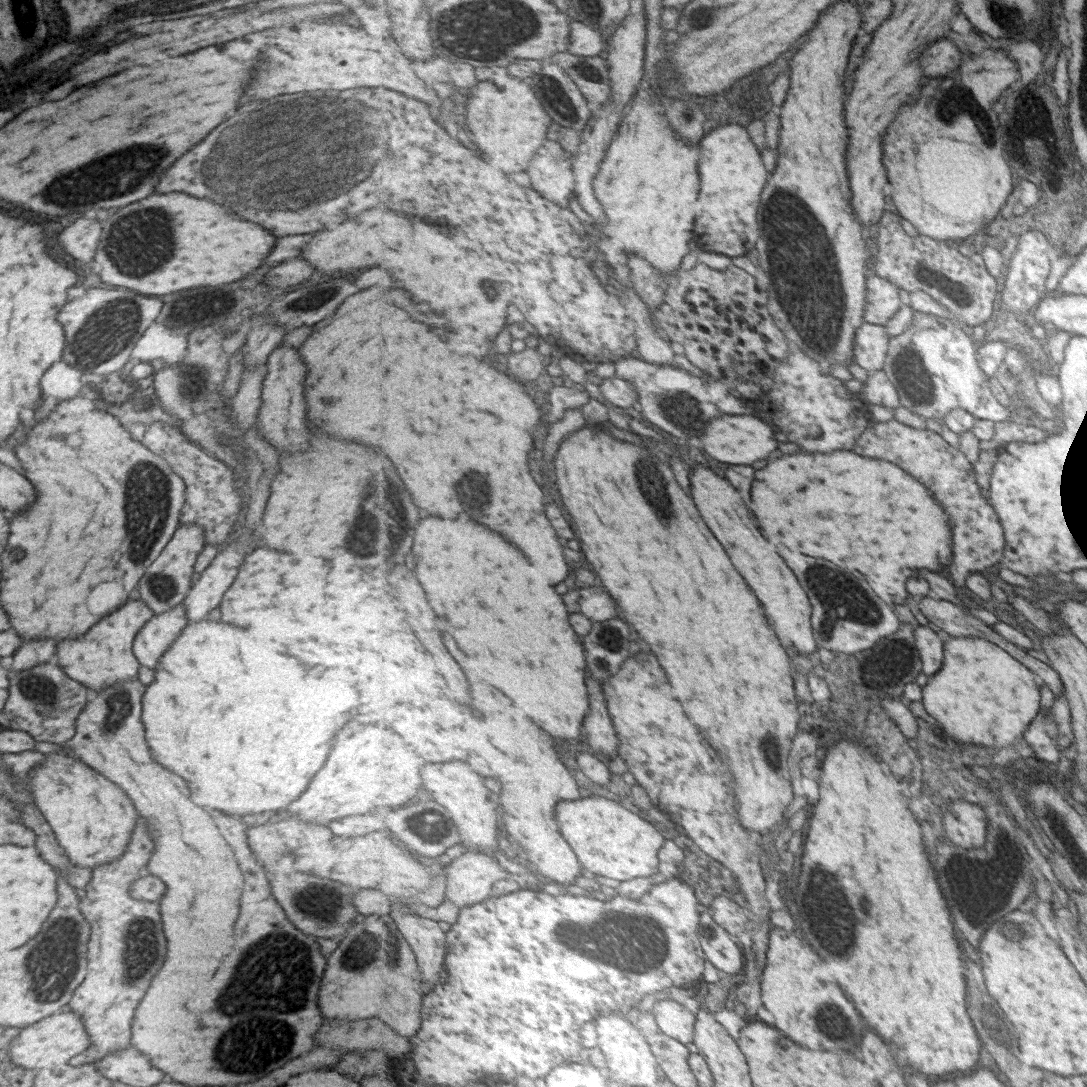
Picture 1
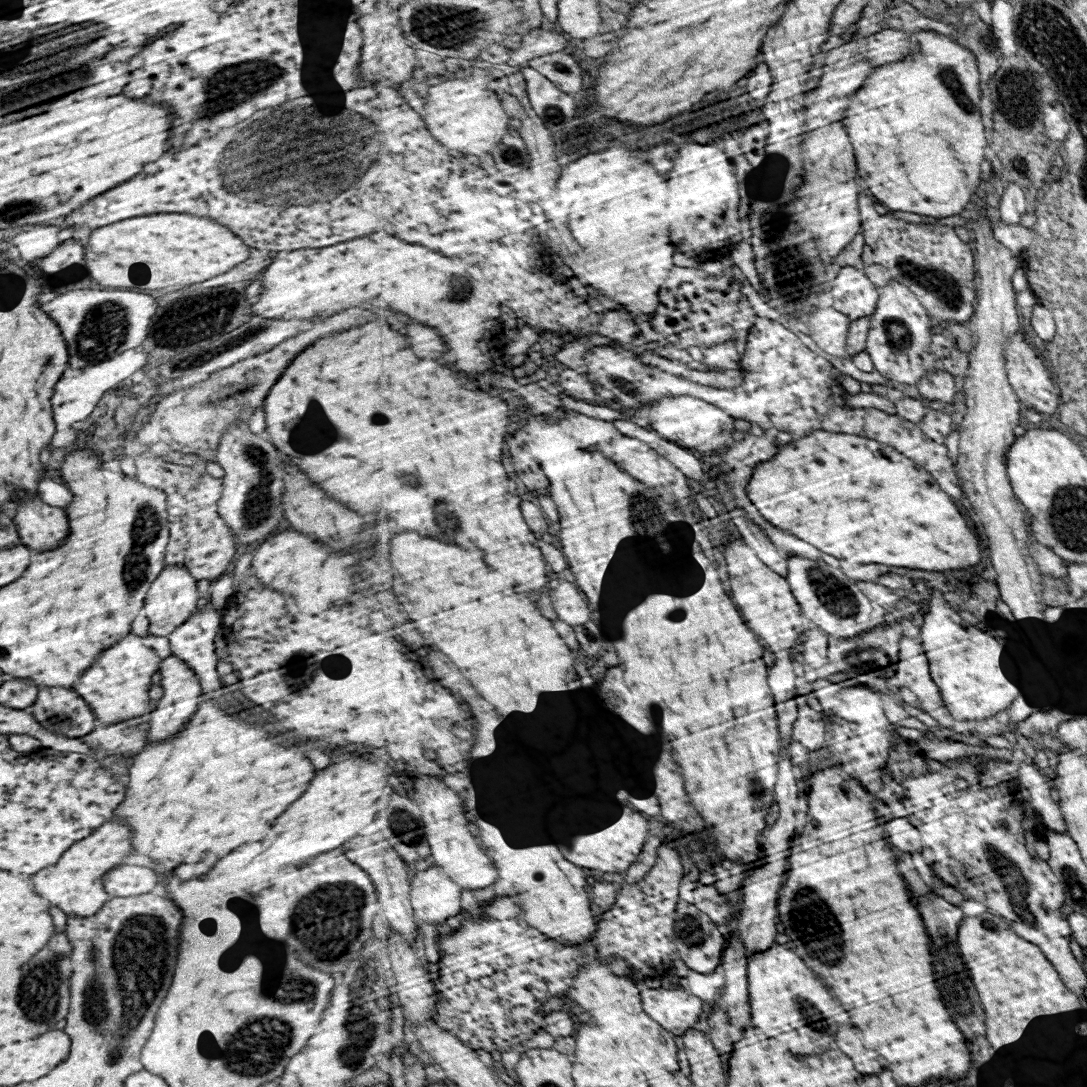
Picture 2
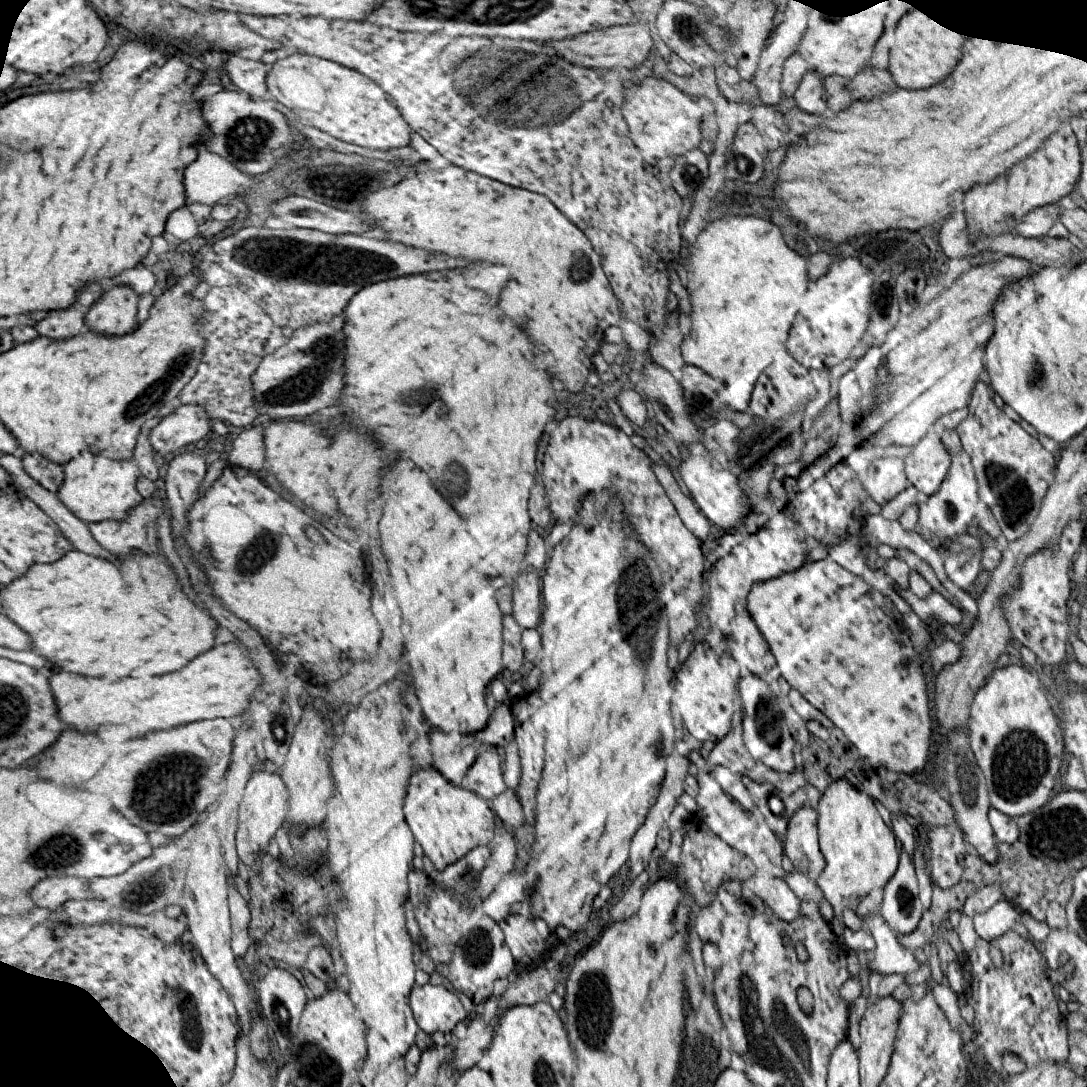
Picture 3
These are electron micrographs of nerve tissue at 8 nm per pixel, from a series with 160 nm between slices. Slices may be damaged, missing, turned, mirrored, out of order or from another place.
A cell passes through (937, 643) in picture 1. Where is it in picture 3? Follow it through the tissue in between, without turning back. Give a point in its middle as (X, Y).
(803, 849)

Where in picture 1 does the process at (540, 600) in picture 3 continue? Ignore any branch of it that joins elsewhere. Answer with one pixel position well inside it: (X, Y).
(595, 603)

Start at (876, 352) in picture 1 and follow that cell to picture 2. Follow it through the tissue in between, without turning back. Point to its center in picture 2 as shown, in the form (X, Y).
(829, 328)

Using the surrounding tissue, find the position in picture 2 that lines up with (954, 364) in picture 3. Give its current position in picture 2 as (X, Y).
(818, 190)

